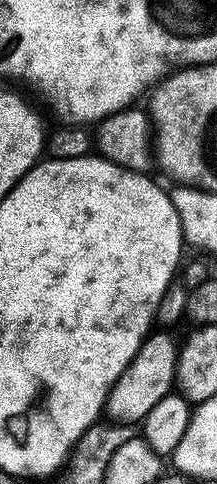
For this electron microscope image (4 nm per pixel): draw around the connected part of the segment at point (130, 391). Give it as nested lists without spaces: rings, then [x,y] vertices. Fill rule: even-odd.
[[[153,331],[144,337],[136,356],[126,366],[126,370],[114,382],[108,395],[106,416],[109,421],[125,424],[143,422],[146,414],[162,402],[172,391],[176,382],[176,355],[178,353],[178,340],[171,336],[171,331]]]

